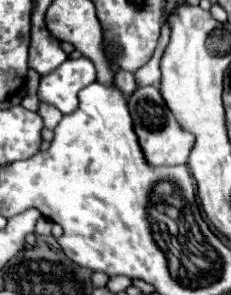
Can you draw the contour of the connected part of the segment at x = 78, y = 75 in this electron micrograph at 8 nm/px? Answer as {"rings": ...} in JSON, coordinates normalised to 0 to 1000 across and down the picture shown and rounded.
{"rings":[[[294,197],[234,244],[173,264],[173,339],[234,353],[268,386],[312,386],[338,366],[338,312],[416,275],[407,210],[381,197]]]}

